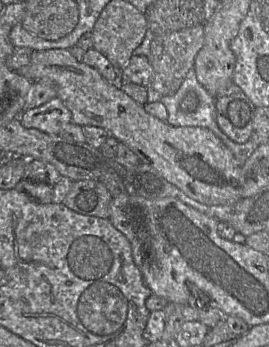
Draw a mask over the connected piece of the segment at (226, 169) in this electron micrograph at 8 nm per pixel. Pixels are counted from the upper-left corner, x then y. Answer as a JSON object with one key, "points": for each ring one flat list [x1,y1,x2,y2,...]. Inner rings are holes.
{"points":[[49,49,33,51,28,65,17,70,29,80,51,80,57,90,57,97,71,112,71,123,82,126,104,128,109,135,128,146,140,159,148,163,171,184,177,186,190,198,206,205,230,205,240,199,243,186,242,165,231,150,208,128,191,126,172,126,147,113,143,105,138,104,118,87,118,83,107,81,96,69,78,61,70,49]]}

